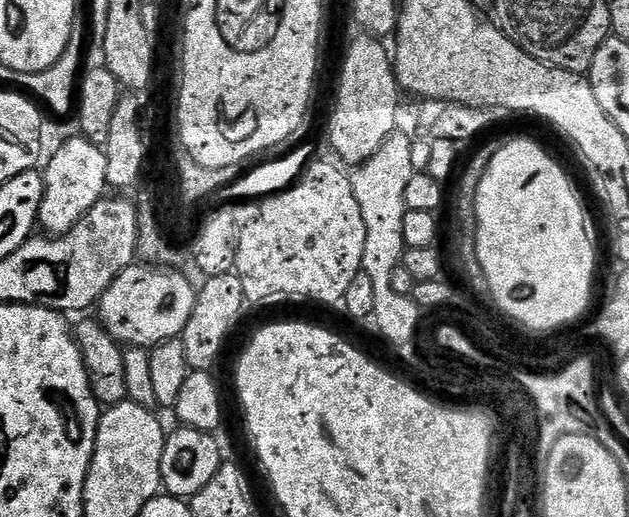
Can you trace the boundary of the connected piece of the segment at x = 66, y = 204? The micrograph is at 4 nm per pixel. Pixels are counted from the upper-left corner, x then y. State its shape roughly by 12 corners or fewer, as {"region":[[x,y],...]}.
{"region":[[70,139],[44,163],[37,226],[68,233],[107,194],[105,150]]}

